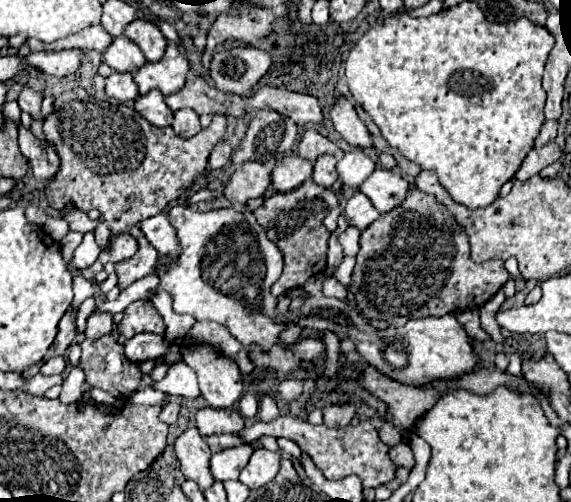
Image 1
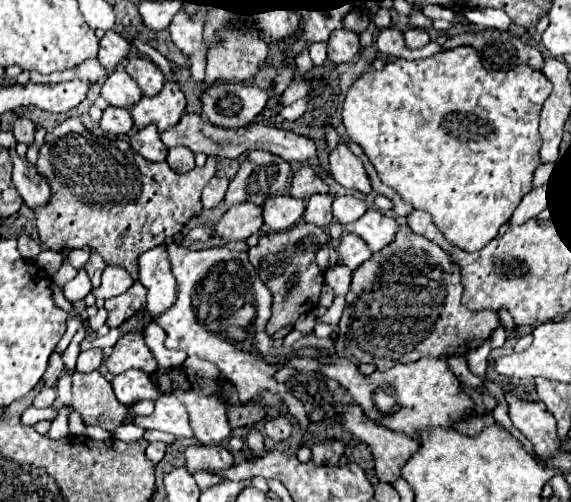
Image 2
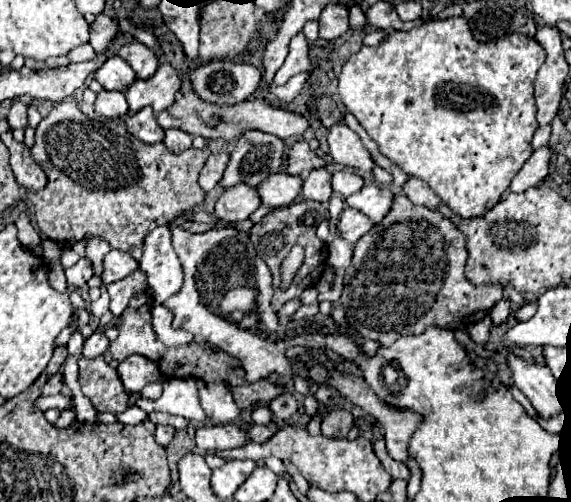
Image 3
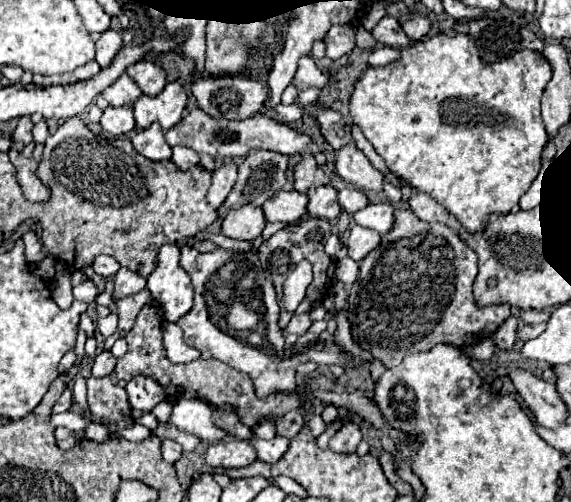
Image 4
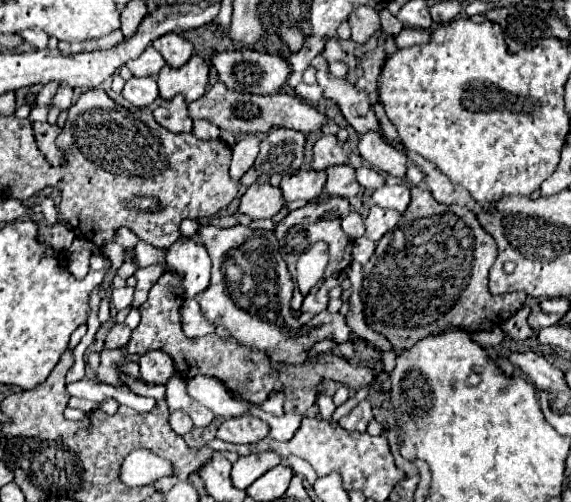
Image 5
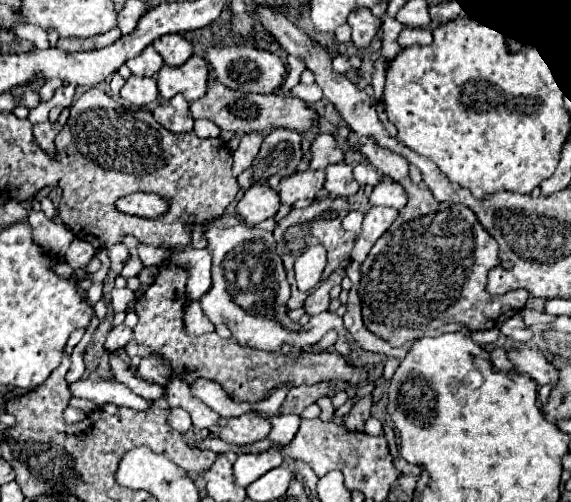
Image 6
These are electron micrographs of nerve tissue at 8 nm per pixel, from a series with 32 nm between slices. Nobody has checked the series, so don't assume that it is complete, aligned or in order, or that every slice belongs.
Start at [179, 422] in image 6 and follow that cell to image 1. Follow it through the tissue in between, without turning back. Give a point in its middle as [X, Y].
[169, 413]

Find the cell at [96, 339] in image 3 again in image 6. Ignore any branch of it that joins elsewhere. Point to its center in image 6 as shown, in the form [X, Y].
[120, 337]

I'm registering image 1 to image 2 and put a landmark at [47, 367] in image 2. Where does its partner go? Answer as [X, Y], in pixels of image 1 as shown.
[57, 333]

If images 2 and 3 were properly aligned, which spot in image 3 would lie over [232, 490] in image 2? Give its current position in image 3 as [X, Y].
[243, 469]

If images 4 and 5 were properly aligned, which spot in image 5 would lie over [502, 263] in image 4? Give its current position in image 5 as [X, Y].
[520, 250]

